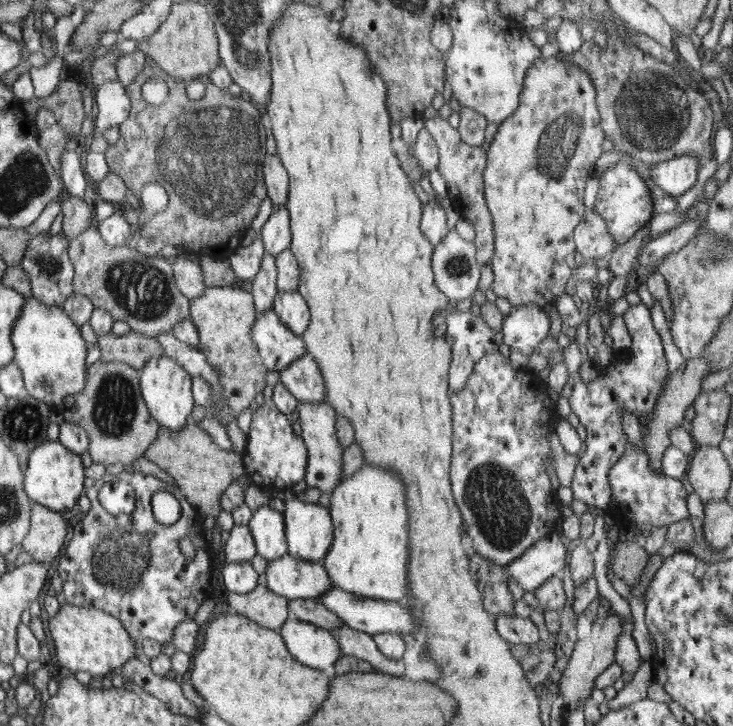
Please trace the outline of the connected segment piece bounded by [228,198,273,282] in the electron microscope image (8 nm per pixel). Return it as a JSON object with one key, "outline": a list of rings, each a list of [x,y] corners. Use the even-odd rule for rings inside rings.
{"outline":[[[270,198],[270,200],[266,200],[266,204],[262,204],[262,216],[258,216],[258,220],[254,220],[253,230],[256,233],[254,242],[246,247],[240,246],[228,258],[238,282],[252,281],[260,270],[261,260],[265,253],[265,246],[262,243],[262,226],[266,224],[272,211],[273,202]]]}

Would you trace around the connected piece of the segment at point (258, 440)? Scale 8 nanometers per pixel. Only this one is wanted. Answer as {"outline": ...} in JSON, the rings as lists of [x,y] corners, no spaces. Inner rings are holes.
{"outline":[[[261,400],[258,409],[252,414],[250,432],[247,434],[247,443],[241,451],[244,460],[244,476],[250,484],[264,488],[276,486],[276,490],[282,490],[282,486],[298,484],[304,478],[306,468],[305,439],[296,436],[296,432],[290,426],[290,420],[284,416],[273,400]]]}

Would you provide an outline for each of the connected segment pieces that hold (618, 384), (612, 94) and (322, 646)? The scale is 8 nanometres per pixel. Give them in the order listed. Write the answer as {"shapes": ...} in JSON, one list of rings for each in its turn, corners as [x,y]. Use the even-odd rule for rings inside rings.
{"shapes":[[[[643,303],[632,305],[624,314],[624,322],[632,337],[627,355],[618,353],[615,364],[602,368],[603,374],[596,380],[584,382],[576,379],[569,396],[572,413],[576,414],[587,430],[586,451],[579,458],[571,484],[573,498],[588,506],[609,510],[613,502],[609,472],[614,463],[620,462],[625,454],[627,435],[620,423],[620,409],[628,408],[636,418],[647,415],[654,408],[667,378],[667,366],[662,339],[654,326],[651,310]]],[[[608,36],[604,49],[584,40],[580,50],[570,54],[559,52],[559,56],[569,64],[577,64],[580,68],[584,68],[589,76],[592,76],[594,86],[597,86],[598,111],[602,116],[602,129],[606,132],[606,139],[613,142],[617,152],[634,158],[645,169],[683,155],[692,155],[700,159],[701,163],[713,159],[711,142],[714,114],[712,108],[708,100],[679,70],[651,57],[649,53],[645,53],[632,44],[626,44],[617,36]]],[[[290,615],[278,632],[298,661],[328,673],[331,678],[335,676],[336,662],[343,653],[330,631]]]]}

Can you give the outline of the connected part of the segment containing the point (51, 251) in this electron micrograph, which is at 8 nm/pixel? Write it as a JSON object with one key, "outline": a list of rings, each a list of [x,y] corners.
{"outline":[[[40,232],[38,236],[31,238],[18,264],[30,276],[32,296],[44,304],[62,306],[74,293],[73,276],[76,274],[76,267],[69,256],[69,242],[62,233]]]}

